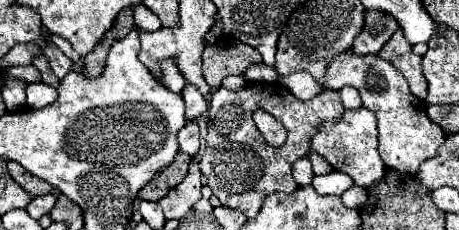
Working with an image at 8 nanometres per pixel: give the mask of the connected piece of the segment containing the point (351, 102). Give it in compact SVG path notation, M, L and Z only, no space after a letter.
M343 87L339 91L339 95L341 95L341 101L343 101L345 109L359 109L361 107L361 97L359 97L355 87Z

